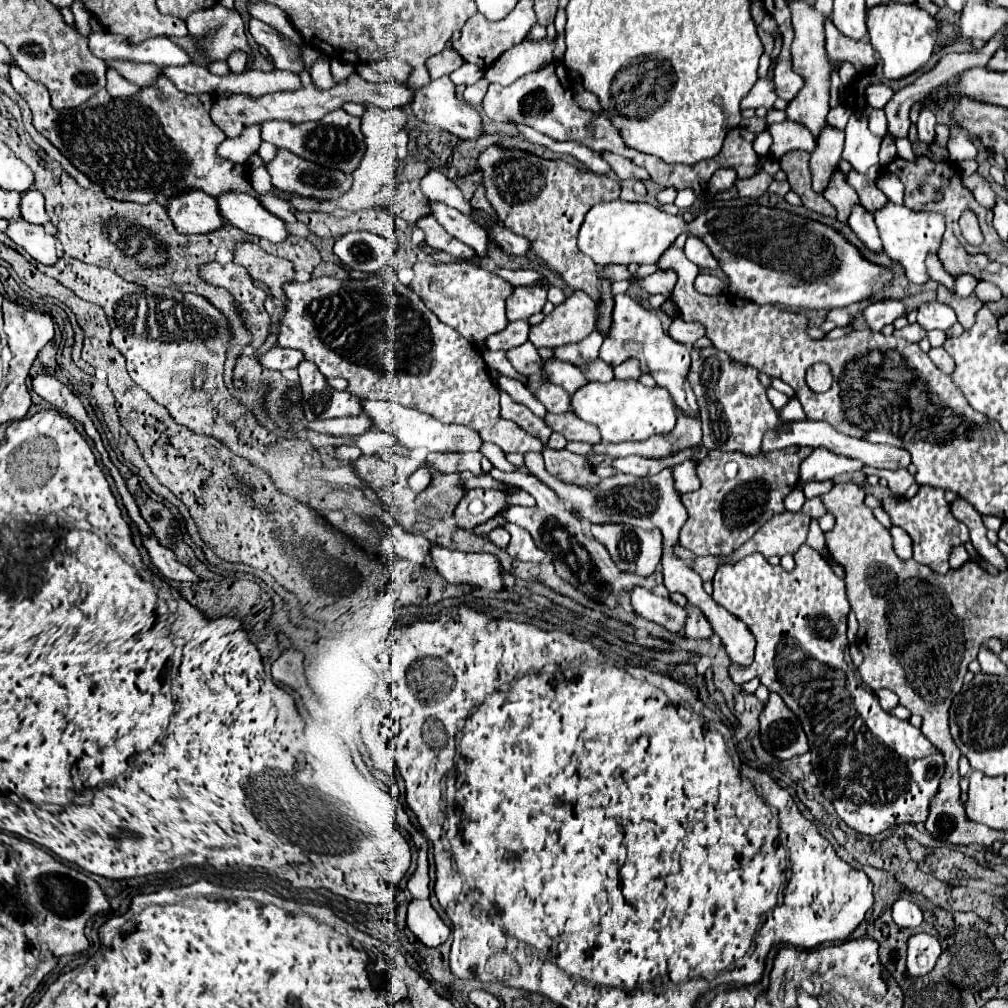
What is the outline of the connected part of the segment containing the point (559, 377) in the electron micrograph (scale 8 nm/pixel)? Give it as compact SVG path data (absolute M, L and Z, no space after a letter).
M555 356L545 360L545 372L551 376L551 384L561 386L567 392L575 392L575 388L581 388L583 384L587 384L587 378L583 378L573 364L563 362Z

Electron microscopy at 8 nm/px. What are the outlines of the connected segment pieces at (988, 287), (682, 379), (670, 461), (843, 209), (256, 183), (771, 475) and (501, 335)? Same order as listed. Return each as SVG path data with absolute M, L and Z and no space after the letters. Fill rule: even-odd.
M979 282L977 288L975 288L975 292L983 292L983 300L985 302L1001 298L1001 290L995 284L991 284L991 282Z
M617 294L613 312L611 312L611 328L603 340L603 346L599 350L599 358L611 366L621 364L627 358L637 358L641 364L641 370L651 374L655 382L663 388L667 388L675 400L687 414L697 416L697 404L695 396L691 392L691 386L687 382L689 372L689 348L675 342L669 334L663 332L661 320L655 316L655 312L645 310L641 304L637 304L627 294Z
M683 450L683 452L677 452L675 456L669 456L669 458L659 458L659 460L651 460L651 458L643 458L643 456L627 456L627 458L619 458L619 460L613 460L613 466L617 472L623 472L623 474L631 474L631 476L651 476L651 474L657 474L661 472L663 468L667 466L675 466L675 464L681 464L685 460L691 458L691 450Z
M835 170L831 174L821 196L825 196L837 208L837 218L843 222L847 222L847 212L851 210L851 204L855 204L859 200L855 190L851 188L851 184L847 182L847 178L841 170Z
M261 166L261 168L257 168L257 170L251 172L251 186L253 186L253 190L257 190L259 194L267 194L267 192L273 190L273 186L271 186L271 176L269 176L269 172L265 170L265 166Z
M803 446L765 452L763 456L747 456L741 452L719 454L713 450L713 460L705 460L697 466L701 488L691 494L681 494L681 502L689 514L679 532L681 546L689 548L697 556L729 556L733 550L745 544L769 518L785 510L783 500L797 484L799 466L811 452L813 448ZM729 464L735 464L737 470L729 472Z
M515 320L515 322L509 322L505 326L505 330L497 332L497 334L491 334L487 340L485 340L485 346L489 350L511 350L515 346L521 346L527 342L529 338L529 322L527 320Z

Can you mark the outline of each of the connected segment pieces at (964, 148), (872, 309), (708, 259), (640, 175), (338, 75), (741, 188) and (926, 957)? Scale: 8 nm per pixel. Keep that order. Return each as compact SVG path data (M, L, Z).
M959 134L959 136L951 138L947 144L947 150L949 150L949 158L953 162L973 160L977 156L977 146L973 144L973 138L967 134Z
M887 300L887 302L873 302L867 308L863 308L863 318L867 326L875 332L879 332L885 324L893 324L895 318L903 316L907 310L899 300Z
M687 238L685 242L685 256L697 264L699 268L717 268L717 260L711 256L711 252L705 248L705 244L699 238Z
M603 152L601 154L601 158L617 172L617 176L619 178L635 178L635 180L645 180L645 178L649 178L647 176L647 170L645 168L641 168L641 166L637 166L633 160L629 160L629 158L623 158L623 156L619 156L619 154L613 154L613 152Z
M333 60L333 76L335 76L335 82L343 82L353 70L355 70L353 64L347 64L347 62L341 62L341 60Z
M759 170L755 176L751 176L751 178L739 178L739 180L735 180L735 188L737 188L737 192L739 192L739 196L751 196L751 198L757 198L757 196L761 196L767 188L769 188L769 184L773 182L773 178L765 172L765 170Z
M913 934L907 940L907 970L911 976L923 976L931 972L931 966L935 966L935 960L941 954L941 946L935 936L929 934Z

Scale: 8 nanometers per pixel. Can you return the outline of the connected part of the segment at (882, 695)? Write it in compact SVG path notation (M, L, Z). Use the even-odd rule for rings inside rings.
M879 690L877 696L879 696L881 708L883 708L885 712L891 712L891 710L899 704L899 698L897 698L893 692L889 692L889 690Z

